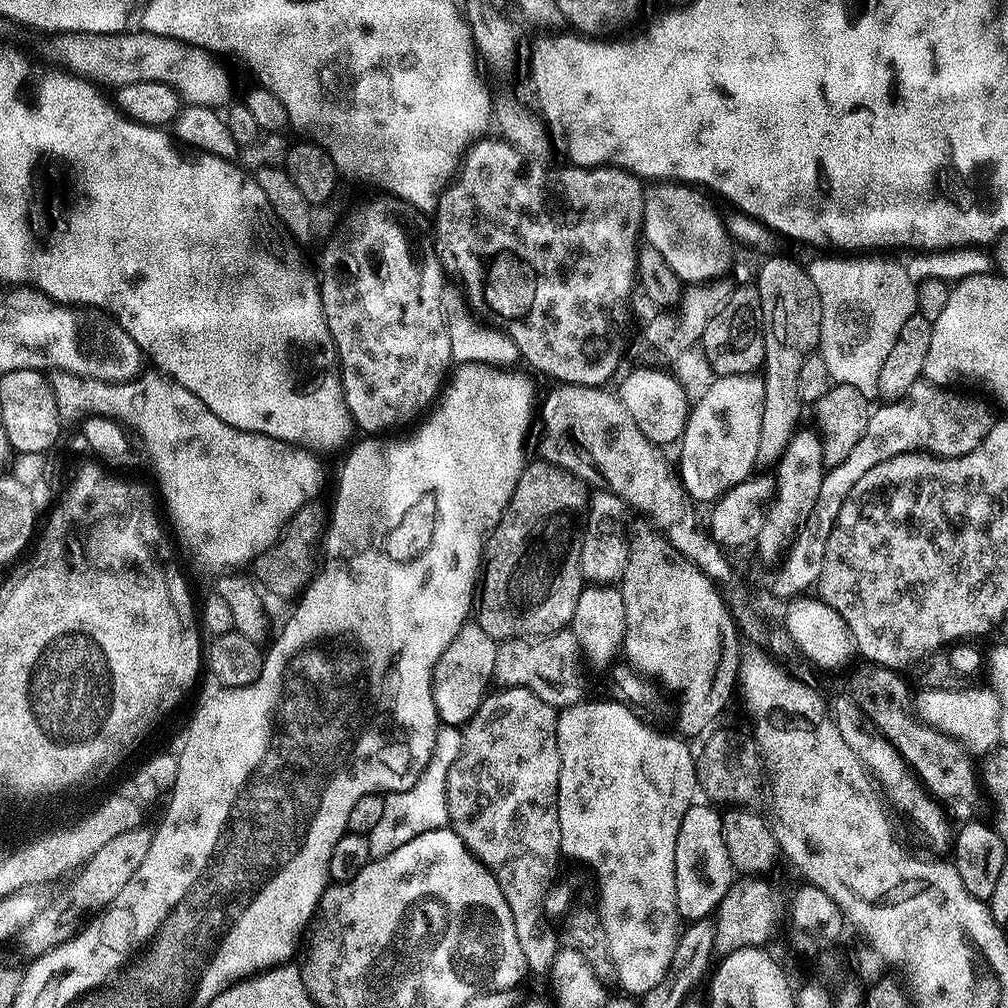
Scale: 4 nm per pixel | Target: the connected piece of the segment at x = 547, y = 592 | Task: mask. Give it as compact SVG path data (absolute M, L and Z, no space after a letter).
M536 458L536 461L525 463L522 474L518 478L518 486L514 486L514 494L510 494L510 502L504 507L502 518L498 526L492 528L488 541L484 544L484 558L482 561L482 575L478 580L478 599L474 604L474 622L490 634L490 638L497 642L501 640L515 640L518 636L549 636L551 632L565 631L571 625L574 618L574 610L578 606L580 593L586 587L586 581L580 574L580 551L582 550L582 521L585 519L590 499L590 488L585 481L581 480L575 472L567 472L556 464L549 464L543 458Z

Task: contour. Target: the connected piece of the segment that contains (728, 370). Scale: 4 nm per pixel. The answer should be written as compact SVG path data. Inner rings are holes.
M741 283L730 294L722 310L709 319L702 339L706 358L716 376L747 376L764 367L764 311L755 283Z

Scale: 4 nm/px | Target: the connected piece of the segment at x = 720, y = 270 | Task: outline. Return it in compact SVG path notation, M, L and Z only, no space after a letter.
M660 182L652 187L644 193L642 236L647 247L658 250L664 264L670 266L685 285L701 285L725 275L732 264L734 241L722 216L720 220L719 214L699 196L701 193L695 187L680 182Z

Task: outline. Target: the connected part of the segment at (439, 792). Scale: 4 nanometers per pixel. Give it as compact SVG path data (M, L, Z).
M442 726L436 735L436 745L432 751L430 762L424 773L410 786L410 790L389 792L384 796L382 806L382 822L367 833L368 845L372 851L372 859L377 860L386 854L394 854L398 846L406 846L410 838L418 838L418 834L426 834L430 830L449 827L448 807L446 806L446 778L450 774L450 766L458 758L464 741L463 731L456 726Z

